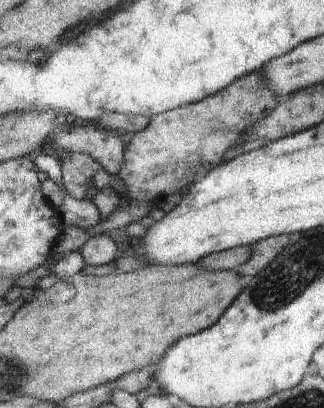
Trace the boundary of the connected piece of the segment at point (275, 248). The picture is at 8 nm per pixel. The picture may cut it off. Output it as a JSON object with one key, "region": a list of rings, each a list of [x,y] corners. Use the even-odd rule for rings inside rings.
{"region":[[[281,234],[253,244],[250,260],[238,269],[244,280],[253,279],[259,272],[266,269],[267,265],[270,265],[271,261],[274,261],[275,257],[278,257],[279,253],[282,253],[283,249],[286,249],[292,240],[292,237]]]}

